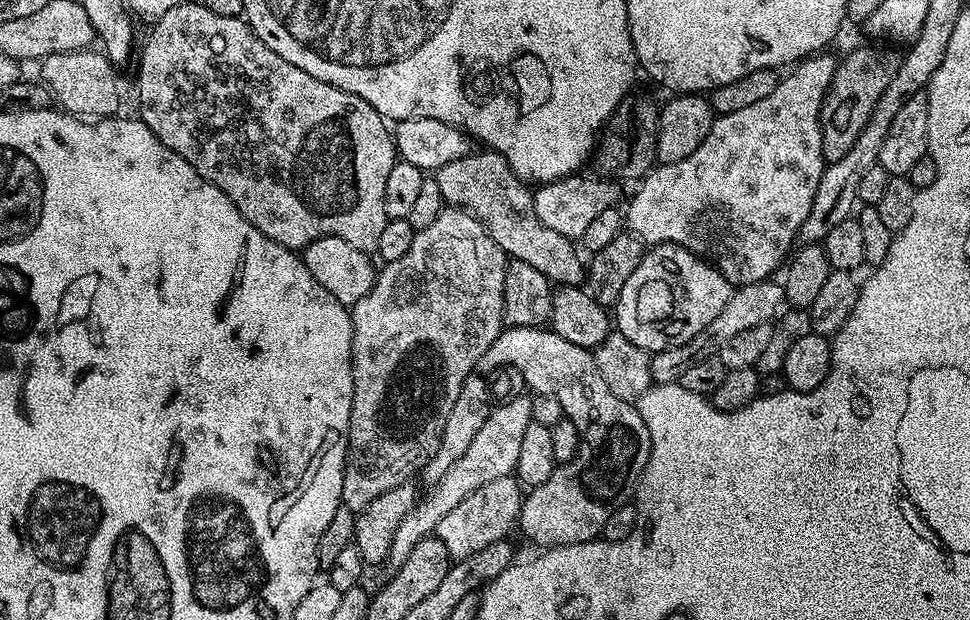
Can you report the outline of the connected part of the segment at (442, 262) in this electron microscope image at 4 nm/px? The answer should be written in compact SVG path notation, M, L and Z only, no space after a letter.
M445 207L443 212L434 218L430 226L419 229L410 245L410 250L402 254L394 262L384 264L376 273L374 286L357 304L351 305L352 313L352 377L354 378L354 398L350 410L350 430L348 431L348 452L344 456L344 477L342 478L342 504L350 511L358 513L378 494L386 494L386 490L394 490L394 486L407 484L412 475L419 473L434 458L438 446L442 442L442 430L446 430L446 418L450 418L450 409L458 402L458 394L462 390L462 382L477 371L480 359L490 350L494 338L504 331L504 291L506 290L506 270L510 260L504 251L490 238L486 226L465 212L463 208Z

